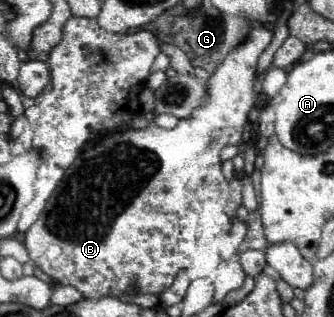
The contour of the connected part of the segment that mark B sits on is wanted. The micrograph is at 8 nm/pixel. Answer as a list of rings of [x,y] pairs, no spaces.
[[[265,24],[253,26],[247,40],[233,48],[207,80],[207,104],[195,108],[189,118],[181,118],[175,128],[161,130],[153,124],[141,130],[109,134],[79,154],[65,172],[57,190],[47,200],[45,212],[23,236],[33,264],[49,274],[53,284],[73,286],[85,298],[101,298],[111,294],[117,278],[129,274],[137,278],[135,294],[141,292],[159,296],[173,284],[179,270],[187,274],[189,286],[195,280],[210,278],[209,271],[220,261],[220,257],[217,260],[216,256],[217,232],[213,230],[213,220],[217,212],[229,206],[229,183],[221,183],[223,174],[219,152],[227,144],[241,142],[249,106],[255,104],[253,82],[257,60],[269,46],[271,38],[271,28]]]

